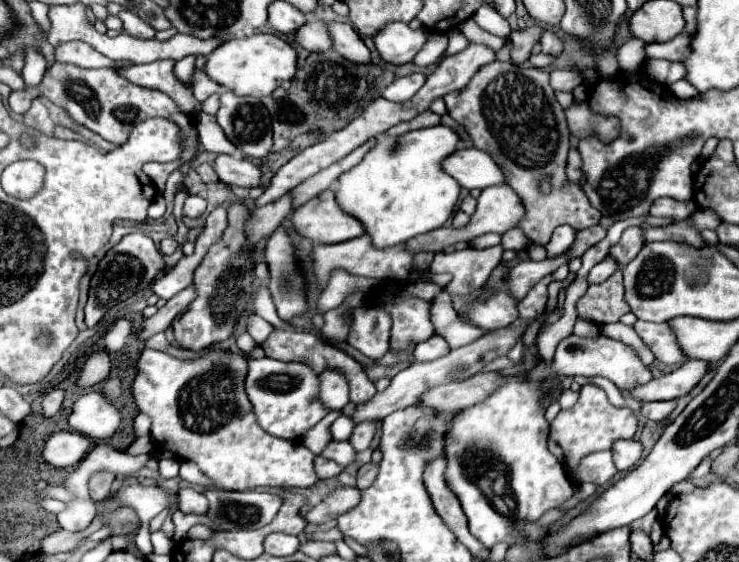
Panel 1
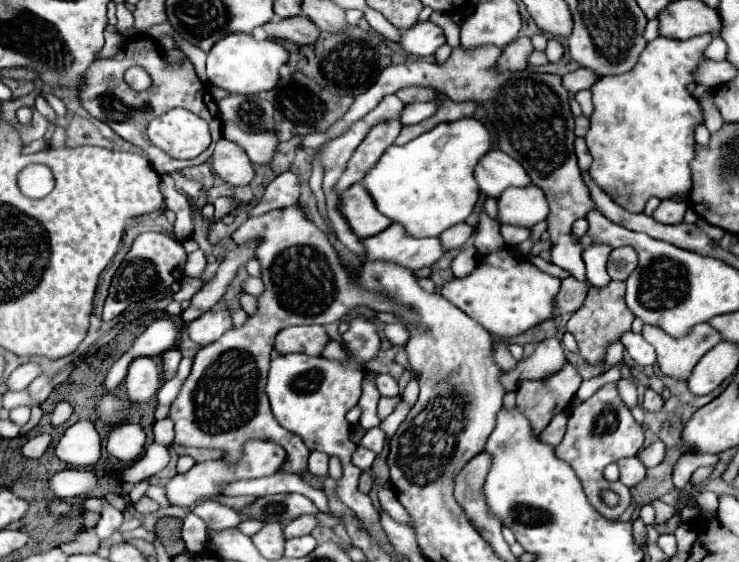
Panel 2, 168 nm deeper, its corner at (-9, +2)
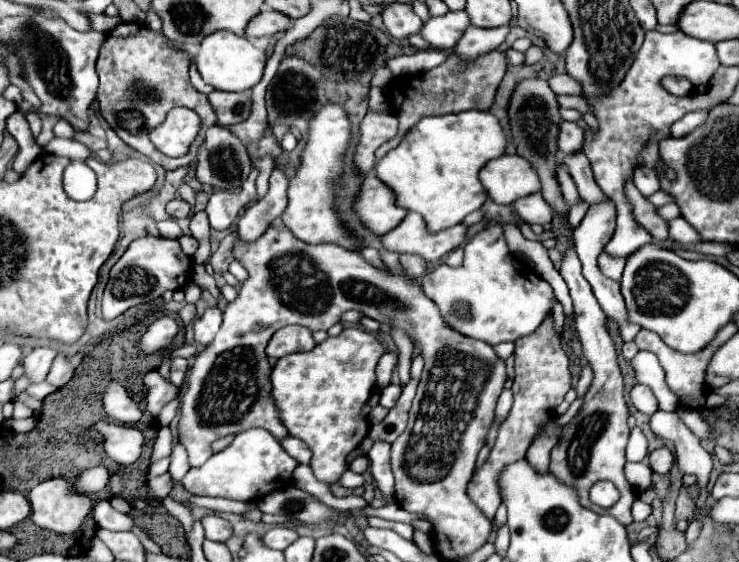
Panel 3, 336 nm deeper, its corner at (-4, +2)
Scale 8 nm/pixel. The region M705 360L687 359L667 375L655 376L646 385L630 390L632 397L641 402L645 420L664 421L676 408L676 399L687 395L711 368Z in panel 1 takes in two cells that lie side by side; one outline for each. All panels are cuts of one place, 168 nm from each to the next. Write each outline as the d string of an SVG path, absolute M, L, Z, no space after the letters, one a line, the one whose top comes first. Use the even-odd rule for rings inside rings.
M687 359L667 375L655 376L646 385L630 390L632 397L640 402L676 400L687 395L711 368L705 360Z
M676 400L641 402L641 414L645 420L664 421L676 408Z

